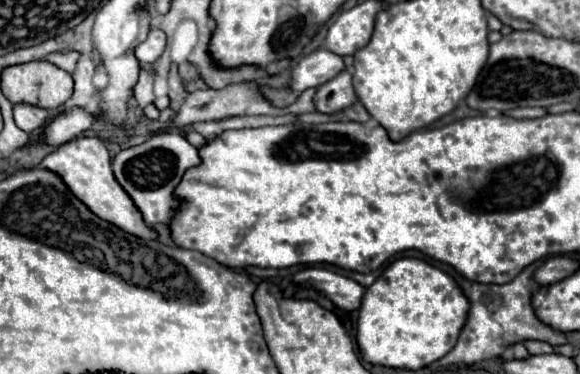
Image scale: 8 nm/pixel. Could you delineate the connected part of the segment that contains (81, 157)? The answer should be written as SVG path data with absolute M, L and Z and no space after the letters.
M79 137L73 139L65 145L61 145L55 153L47 155L41 163L41 167L55 171L57 175L61 175L61 179L67 183L67 187L73 191L73 195L83 201L95 215L99 215L101 219L117 225L119 229L141 237L141 239L157 239L157 231L153 227L149 227L139 209L135 207L135 203L131 203L131 197L123 191L123 187L119 187L113 171L111 171L111 157L109 151L105 147L105 143L97 137Z

